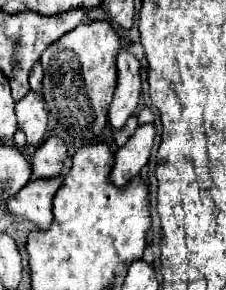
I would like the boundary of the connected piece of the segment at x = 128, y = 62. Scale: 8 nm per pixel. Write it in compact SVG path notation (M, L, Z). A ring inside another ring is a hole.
M126 49L118 51L118 87L110 105L112 129L122 129L140 97L140 61Z

